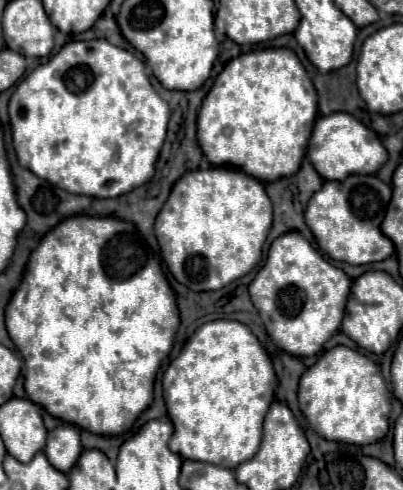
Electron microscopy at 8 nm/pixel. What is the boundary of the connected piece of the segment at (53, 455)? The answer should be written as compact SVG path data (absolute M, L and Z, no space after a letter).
M60 425L48 433L46 439L46 457L58 471L68 473L70 467L76 463L78 455L82 453L80 433L74 425Z

